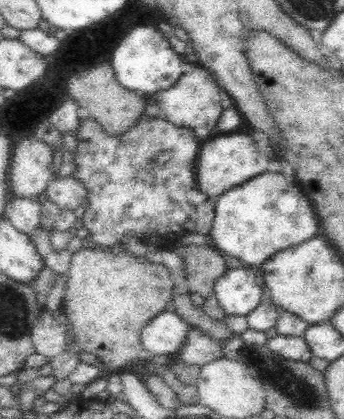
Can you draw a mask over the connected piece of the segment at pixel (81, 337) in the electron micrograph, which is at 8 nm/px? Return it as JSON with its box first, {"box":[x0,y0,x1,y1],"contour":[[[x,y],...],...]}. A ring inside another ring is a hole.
{"box":[58,246,175,373],"contour":[[[87,246],[81,248],[79,251],[72,253],[71,263],[69,266],[67,274],[67,281],[64,284],[64,296],[60,302],[60,309],[58,316],[64,322],[69,330],[69,343],[73,343],[73,348],[78,347],[79,350],[86,351],[87,353],[93,354],[96,357],[98,362],[102,363],[106,373],[120,373],[122,370],[130,368],[132,364],[140,361],[146,361],[148,359],[154,358],[142,344],[140,335],[142,328],[146,326],[146,323],[157,314],[160,314],[162,311],[166,311],[166,304],[170,303],[172,300],[172,294],[175,291],[174,285],[175,281],[173,280],[170,271],[168,268],[162,264],[153,264],[152,262],[146,261],[146,257],[136,257],[134,254],[124,253],[124,251],[119,254],[114,254],[111,250],[104,248],[92,248],[89,249]]]}

